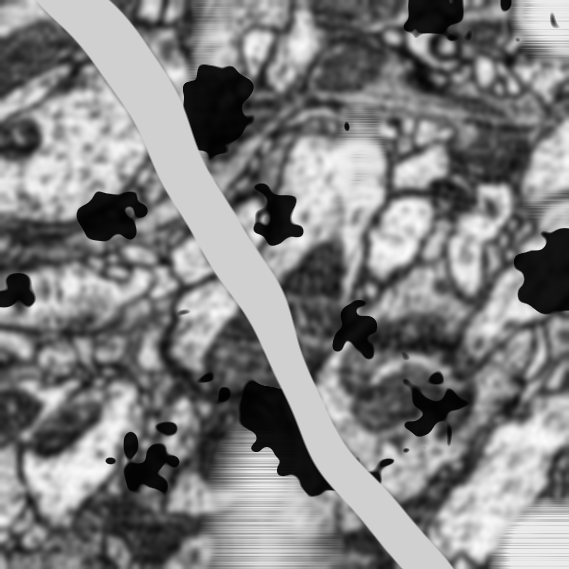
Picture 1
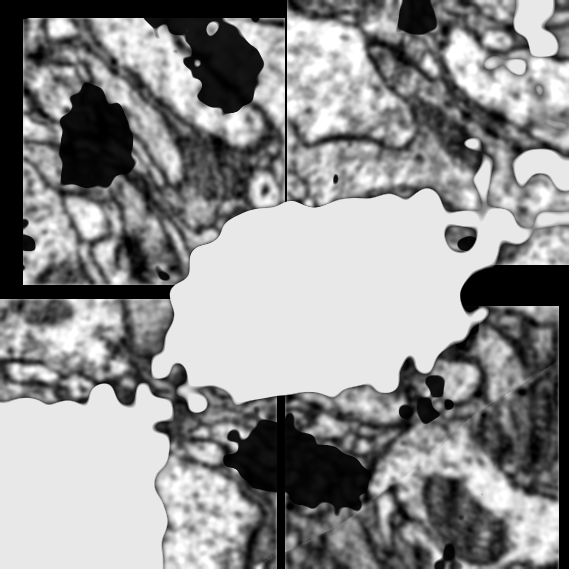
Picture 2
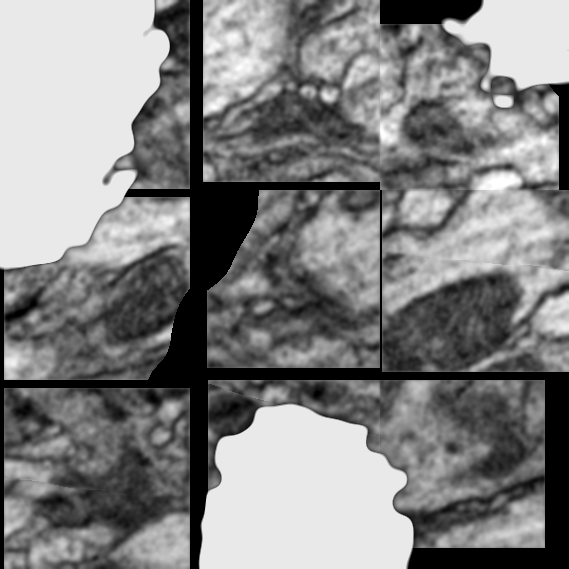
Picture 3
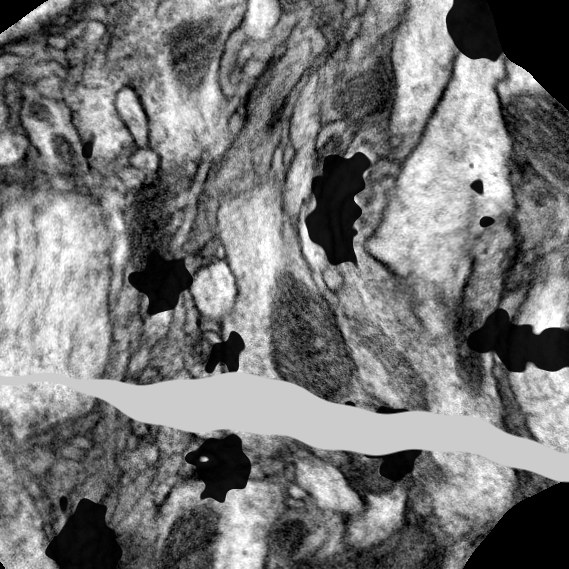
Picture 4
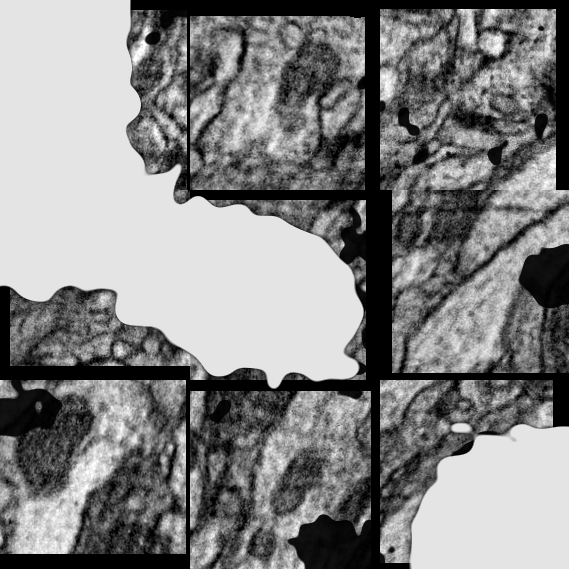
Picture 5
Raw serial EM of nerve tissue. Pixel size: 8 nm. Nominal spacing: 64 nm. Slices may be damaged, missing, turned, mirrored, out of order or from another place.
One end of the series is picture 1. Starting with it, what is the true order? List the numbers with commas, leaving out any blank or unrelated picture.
1, 3, 4, 2, 5

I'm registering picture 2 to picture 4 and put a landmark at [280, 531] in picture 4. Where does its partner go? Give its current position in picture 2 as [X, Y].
[483, 433]

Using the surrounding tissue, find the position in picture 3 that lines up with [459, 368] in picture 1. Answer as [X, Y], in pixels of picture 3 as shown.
[537, 415]

